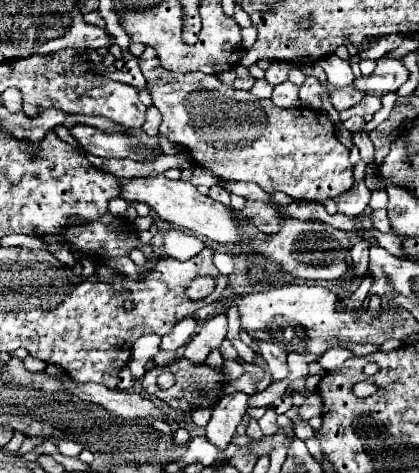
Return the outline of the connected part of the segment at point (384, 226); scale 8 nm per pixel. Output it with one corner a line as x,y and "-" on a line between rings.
374,210
372,212
372,226
380,232
392,232
390,228
390,218
388,218
388,212
386,210

